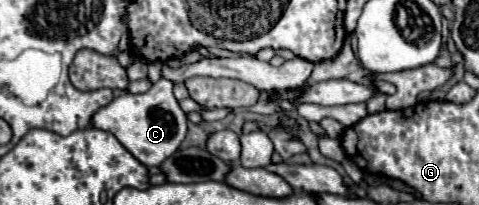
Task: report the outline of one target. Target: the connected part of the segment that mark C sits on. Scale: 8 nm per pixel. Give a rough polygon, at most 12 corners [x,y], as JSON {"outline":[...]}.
{"outline":[[161,77],[93,115],[145,167],[179,149],[187,117]]}

